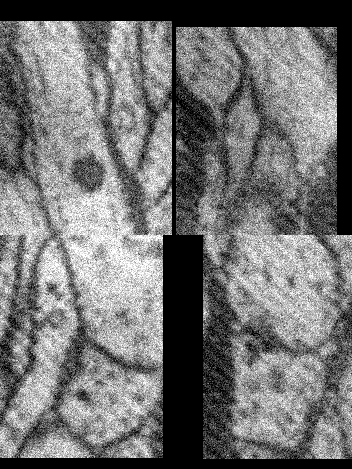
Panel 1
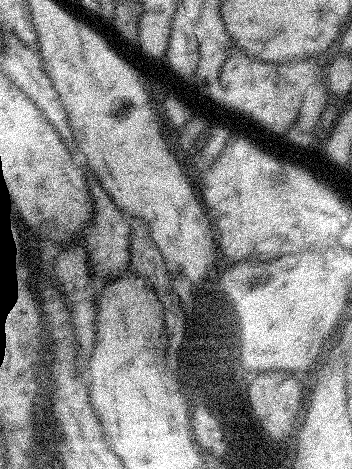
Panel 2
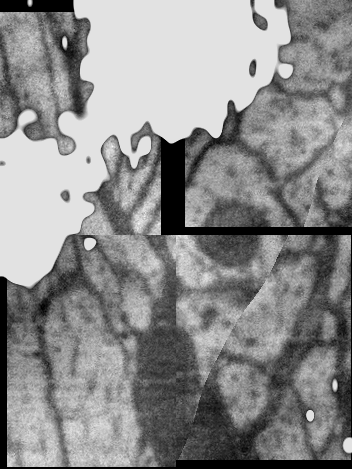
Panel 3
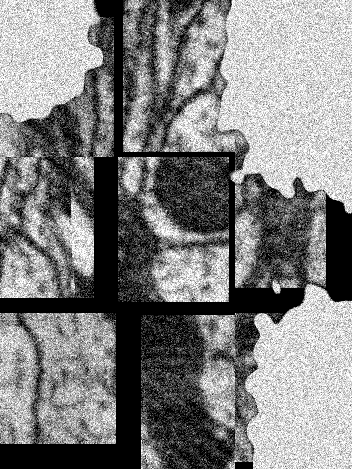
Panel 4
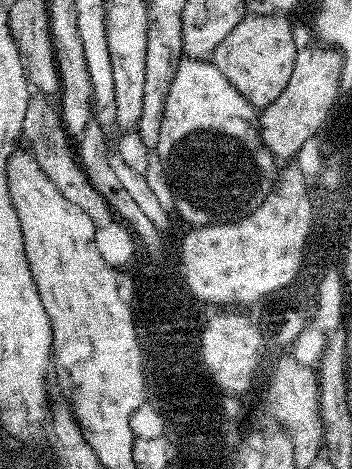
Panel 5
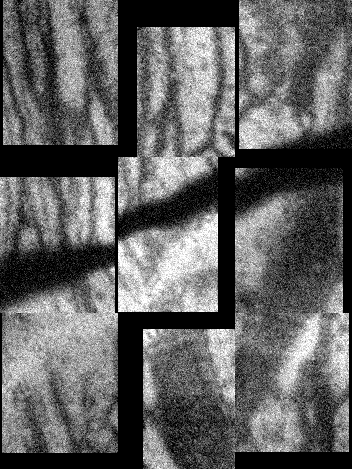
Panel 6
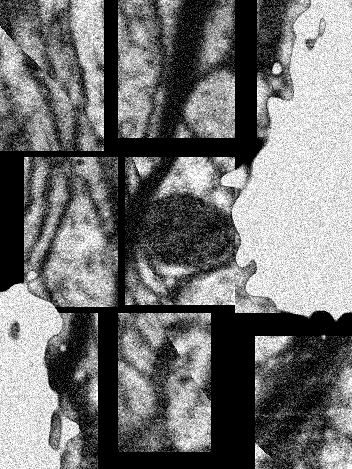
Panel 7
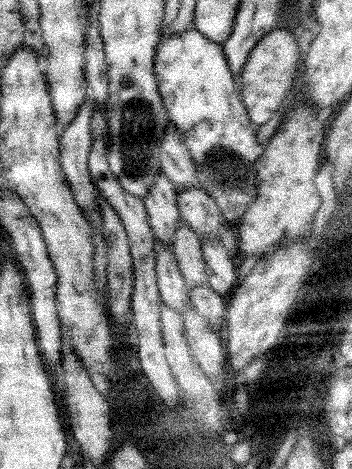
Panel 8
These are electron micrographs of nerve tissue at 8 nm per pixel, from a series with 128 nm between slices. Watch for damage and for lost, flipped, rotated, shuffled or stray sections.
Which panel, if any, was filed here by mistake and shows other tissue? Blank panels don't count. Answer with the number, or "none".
none

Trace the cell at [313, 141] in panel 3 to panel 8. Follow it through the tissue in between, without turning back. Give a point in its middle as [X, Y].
[267, 79]

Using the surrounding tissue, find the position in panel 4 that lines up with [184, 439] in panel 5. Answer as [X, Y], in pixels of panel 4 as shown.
[170, 462]

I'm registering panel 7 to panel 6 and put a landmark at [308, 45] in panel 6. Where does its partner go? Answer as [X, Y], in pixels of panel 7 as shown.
[278, 19]

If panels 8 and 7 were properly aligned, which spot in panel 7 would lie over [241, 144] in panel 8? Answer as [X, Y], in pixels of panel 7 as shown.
[206, 203]

